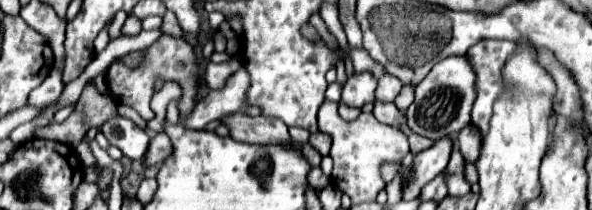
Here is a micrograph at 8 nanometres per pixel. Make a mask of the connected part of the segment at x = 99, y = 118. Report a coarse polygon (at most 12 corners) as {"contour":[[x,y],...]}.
{"contour":[[86,83],[62,125],[38,129],[36,137],[76,147],[90,127],[116,115],[114,99]]}

